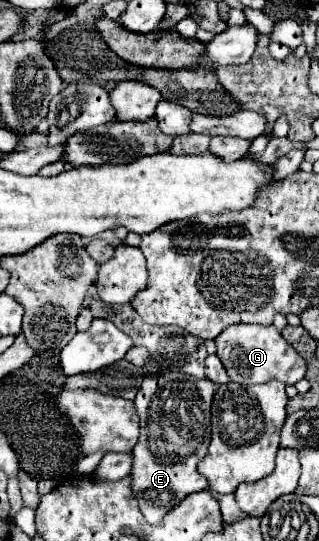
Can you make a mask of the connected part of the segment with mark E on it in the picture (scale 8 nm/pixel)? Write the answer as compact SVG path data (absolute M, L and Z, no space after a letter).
M166 370L162 376L144 376L134 398L140 418L140 440L132 452L130 478L132 492L148 524L162 522L164 514L178 506L182 498L208 488L208 480L198 472L198 462L206 456L210 444L210 404L216 388L208 378L194 380L172 370Z

